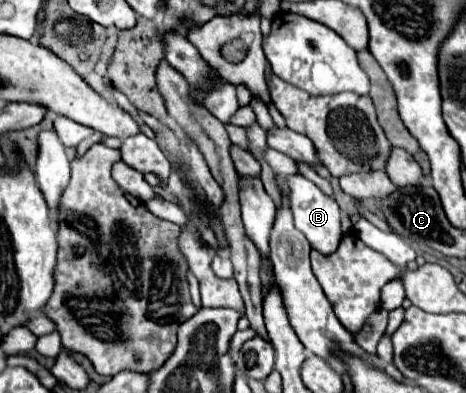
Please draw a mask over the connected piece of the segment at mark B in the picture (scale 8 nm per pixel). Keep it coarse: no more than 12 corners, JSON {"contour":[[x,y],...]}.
{"contour":[[287,176],[297,230],[331,254],[341,208],[305,176]]}

